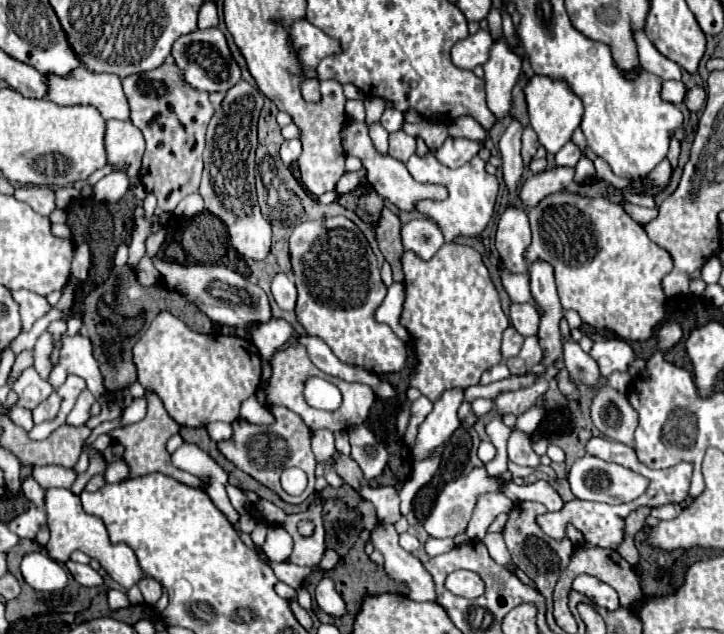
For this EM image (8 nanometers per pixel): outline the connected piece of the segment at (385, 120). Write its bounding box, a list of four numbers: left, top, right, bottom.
[381,107,405,133]

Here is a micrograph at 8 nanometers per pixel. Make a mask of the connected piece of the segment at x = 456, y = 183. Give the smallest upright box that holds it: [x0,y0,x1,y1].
[405,151,499,241]

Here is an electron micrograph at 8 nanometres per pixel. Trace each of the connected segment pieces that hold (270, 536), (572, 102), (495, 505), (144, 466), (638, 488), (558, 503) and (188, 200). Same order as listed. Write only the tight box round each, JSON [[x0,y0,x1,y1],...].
[[263,525,293,561],[523,75,583,153],[467,493,511,541],[111,395,201,487],[567,457,647,505],[501,479,565,511],[175,193,205,217]]

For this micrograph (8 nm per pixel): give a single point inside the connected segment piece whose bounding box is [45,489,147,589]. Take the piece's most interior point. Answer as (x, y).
(71, 528)

